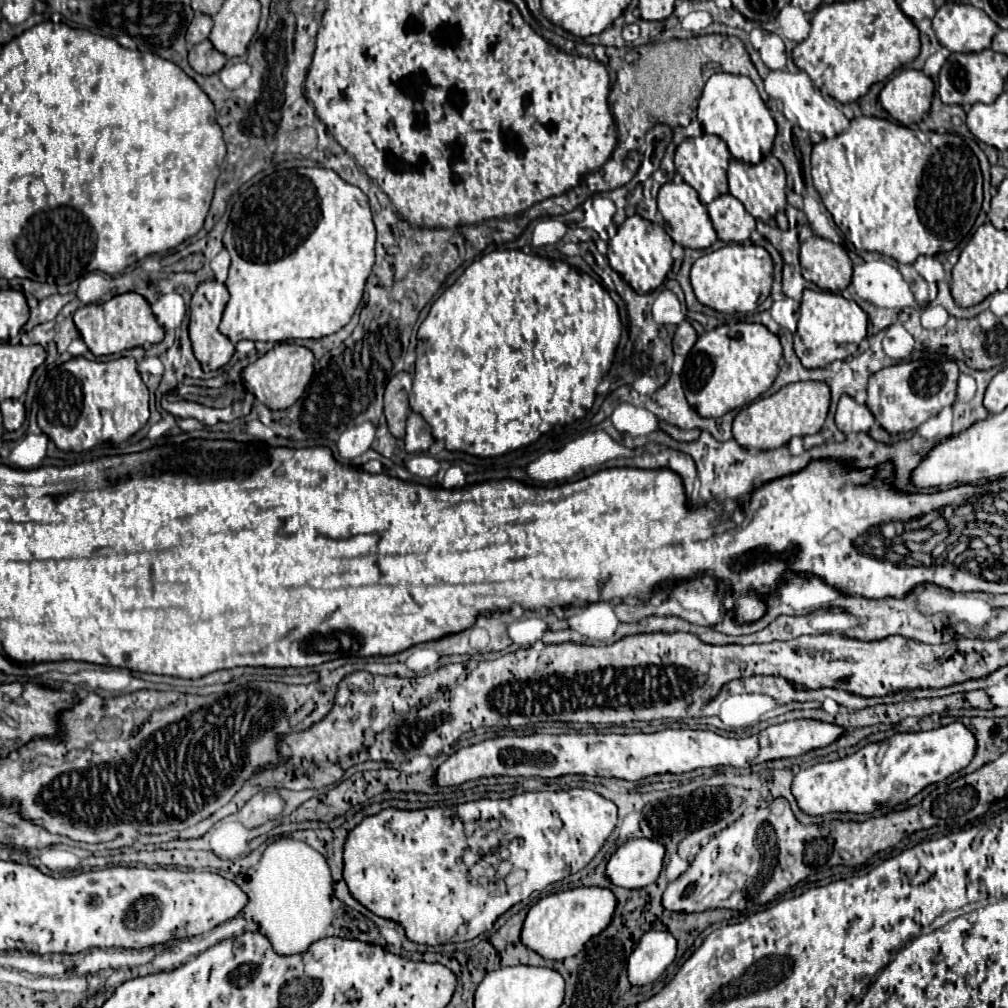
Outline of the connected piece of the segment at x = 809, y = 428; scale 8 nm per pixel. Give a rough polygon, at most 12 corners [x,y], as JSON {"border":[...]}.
{"border":[[794,382],[742,408],[742,448],[774,450],[818,434],[830,408],[824,382]]}

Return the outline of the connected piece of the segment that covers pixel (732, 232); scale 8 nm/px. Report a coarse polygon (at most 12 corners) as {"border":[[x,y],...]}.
{"border":[[732,194],[708,206],[720,240],[744,242],[756,220]]}

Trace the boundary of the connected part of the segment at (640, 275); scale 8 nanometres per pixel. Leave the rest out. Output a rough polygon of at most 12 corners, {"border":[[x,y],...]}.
{"border":[[630,216],[608,261],[636,292],[660,288],[676,242]]}

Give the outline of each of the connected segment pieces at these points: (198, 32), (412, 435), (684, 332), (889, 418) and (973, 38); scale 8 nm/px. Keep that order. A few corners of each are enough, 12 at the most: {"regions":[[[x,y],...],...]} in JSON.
{"regions":[[[196,12],[186,32],[190,46],[210,36],[212,18]],[[416,412],[408,416],[406,452],[428,452],[430,426]],[[684,320],[674,334],[674,354],[688,354],[698,338]],[[910,360],[868,380],[876,422],[898,436],[952,406],[954,360]],[[946,2],[932,26],[950,52],[990,48],[998,32],[984,10]]]}

